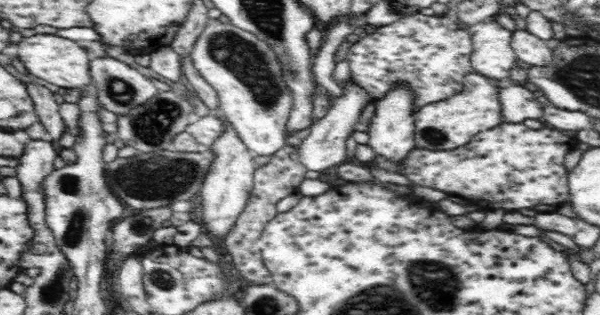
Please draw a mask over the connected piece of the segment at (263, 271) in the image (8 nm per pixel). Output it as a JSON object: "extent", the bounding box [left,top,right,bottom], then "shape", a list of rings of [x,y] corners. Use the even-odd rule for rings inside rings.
{"extent":[224,144,306,284],"shape":[[[287,144],[275,153],[268,163],[258,166],[255,171],[248,205],[238,217],[236,227],[224,239],[226,251],[230,253],[234,267],[240,271],[243,279],[248,279],[255,284],[273,283],[273,277],[262,261],[257,241],[259,237],[262,237],[262,231],[266,224],[277,214],[278,201],[287,195],[298,192],[298,185],[306,177],[306,171],[306,166],[300,162],[298,157],[297,148],[292,148]]]}

